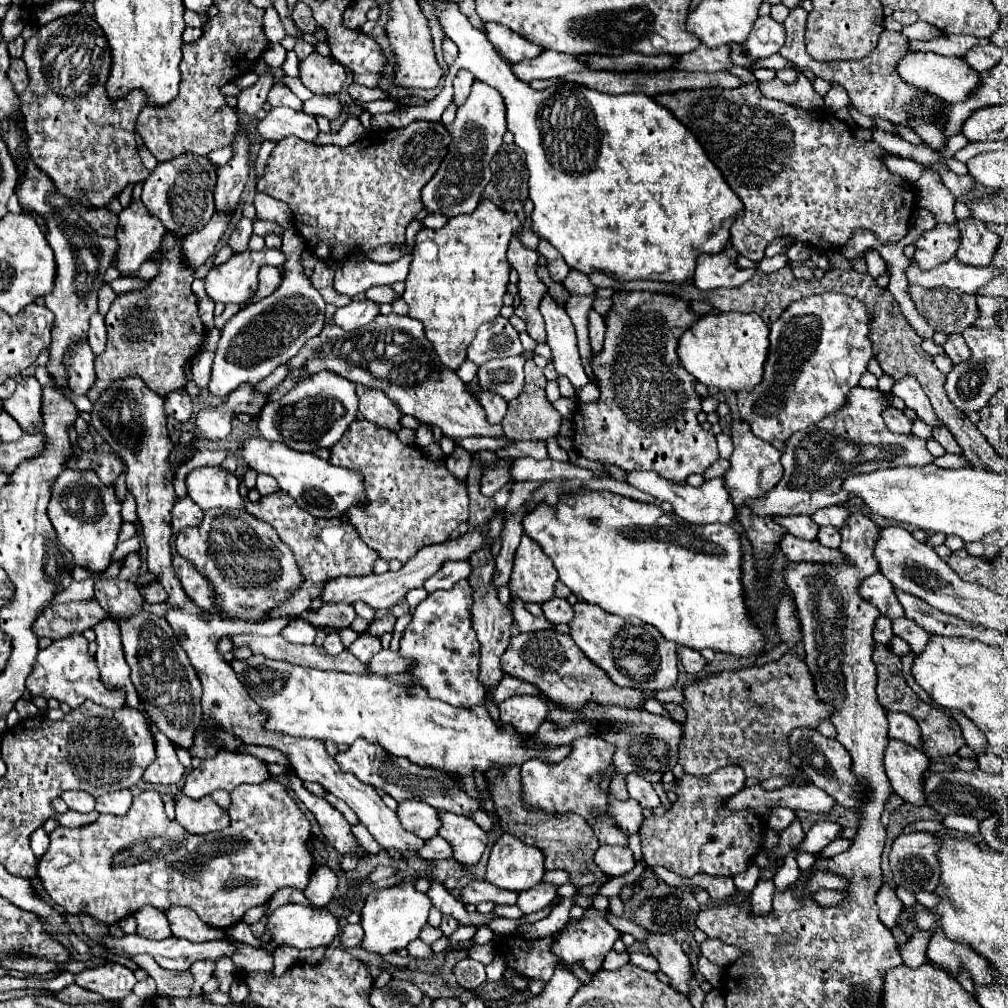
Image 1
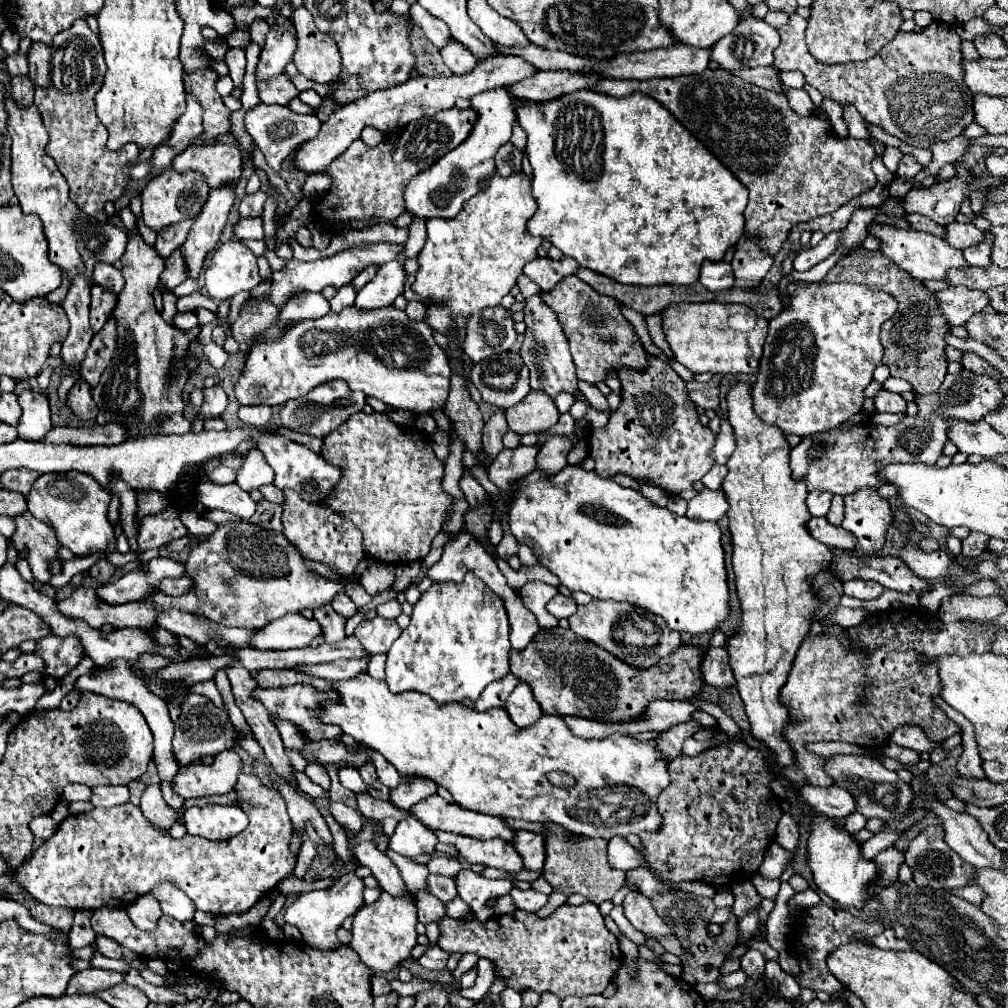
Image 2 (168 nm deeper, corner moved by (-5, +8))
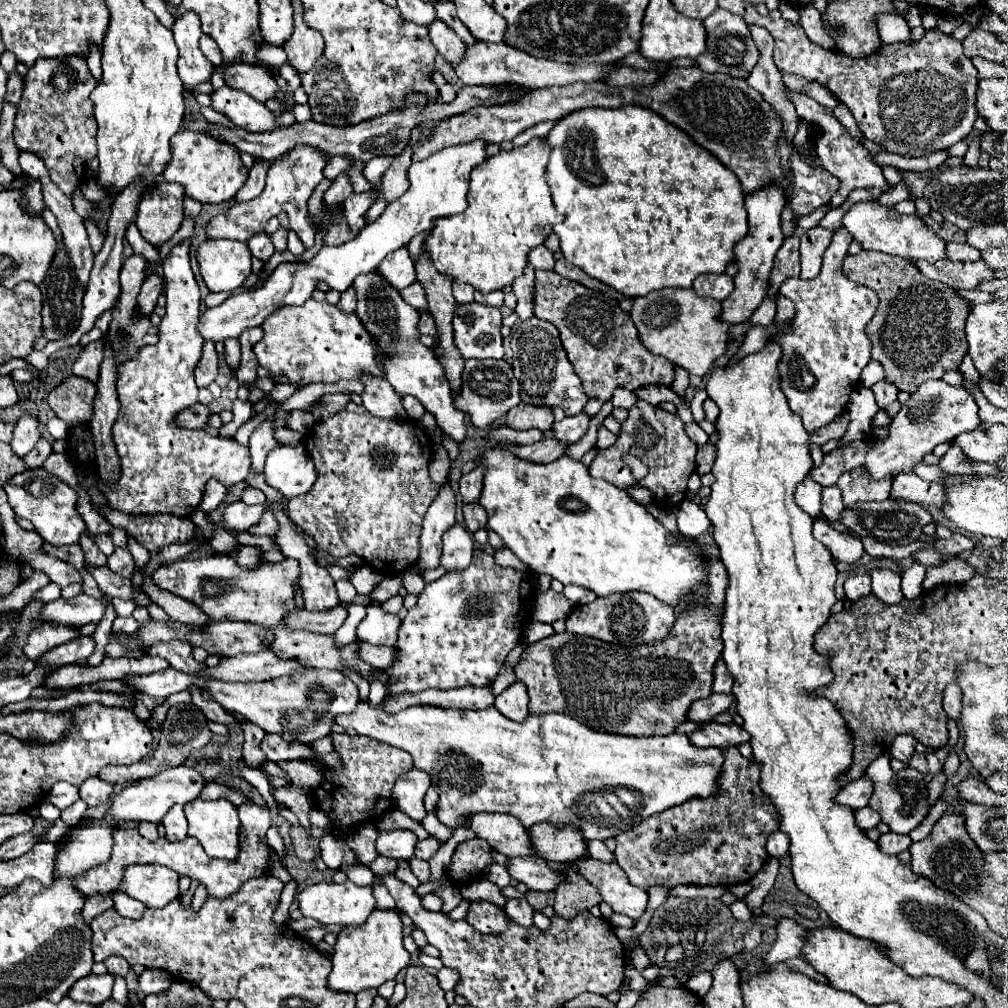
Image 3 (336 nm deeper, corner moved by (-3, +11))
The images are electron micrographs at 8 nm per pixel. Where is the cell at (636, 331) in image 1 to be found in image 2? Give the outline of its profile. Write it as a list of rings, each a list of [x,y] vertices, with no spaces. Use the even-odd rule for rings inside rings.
[[[650,357],[646,371],[618,371],[622,383],[622,405],[610,415],[610,421],[604,429],[590,429],[590,457],[596,461],[596,473],[600,477],[614,477],[616,473],[630,475],[638,483],[654,485],[664,489],[670,495],[680,495],[686,489],[692,489],[694,481],[700,481],[710,469],[712,459],[708,451],[712,449],[716,435],[698,423],[696,405],[688,399],[686,383],[658,357]]]

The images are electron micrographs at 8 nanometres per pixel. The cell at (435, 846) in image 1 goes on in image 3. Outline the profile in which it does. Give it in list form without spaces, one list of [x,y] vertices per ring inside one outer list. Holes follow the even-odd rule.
[[[382,830],[376,840],[376,850],[388,858],[412,858],[418,836],[412,830]]]

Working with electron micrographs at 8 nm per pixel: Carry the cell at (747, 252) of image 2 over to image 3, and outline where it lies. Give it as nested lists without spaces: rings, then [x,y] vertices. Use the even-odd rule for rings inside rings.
[[[764,188],[764,192],[754,192],[746,196],[746,210],[748,210],[748,234],[734,246],[734,264],[738,268],[734,276],[734,292],[722,302],[722,320],[730,324],[746,322],[752,312],[762,304],[768,292],[768,274],[772,270],[774,254],[784,242],[780,214],[786,206],[784,194],[778,188]]]

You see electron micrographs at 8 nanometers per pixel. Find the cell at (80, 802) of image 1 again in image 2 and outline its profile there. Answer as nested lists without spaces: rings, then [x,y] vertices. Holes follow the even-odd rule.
[[[68,785],[66,789],[64,789],[64,793],[62,793],[62,799],[64,801],[68,801],[68,803],[74,803],[74,801],[88,801],[90,799],[90,787],[86,787],[86,785]]]

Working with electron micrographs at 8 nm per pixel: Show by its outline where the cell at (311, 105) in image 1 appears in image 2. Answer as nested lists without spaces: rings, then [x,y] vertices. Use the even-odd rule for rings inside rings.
[[[306,90],[300,92],[299,99],[308,105],[308,107],[320,107],[323,98],[319,96],[314,90]]]

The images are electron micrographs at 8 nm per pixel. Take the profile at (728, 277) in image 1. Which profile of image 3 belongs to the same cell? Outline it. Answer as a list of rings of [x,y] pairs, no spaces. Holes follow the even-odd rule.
[[[726,272],[724,274],[700,274],[694,280],[692,288],[696,290],[698,296],[712,296],[714,300],[724,300],[734,290],[734,280]],[[706,280],[712,284],[712,290],[708,290],[708,292],[702,290],[702,282],[706,282]]]

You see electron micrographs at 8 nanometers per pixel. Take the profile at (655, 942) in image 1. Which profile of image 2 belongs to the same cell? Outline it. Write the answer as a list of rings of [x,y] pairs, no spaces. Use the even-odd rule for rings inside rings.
[[[630,891],[624,901],[622,901],[622,909],[626,919],[638,929],[642,931],[646,937],[658,937],[658,935],[672,935],[672,929],[656,915],[652,903],[648,897],[644,897],[638,891]]]

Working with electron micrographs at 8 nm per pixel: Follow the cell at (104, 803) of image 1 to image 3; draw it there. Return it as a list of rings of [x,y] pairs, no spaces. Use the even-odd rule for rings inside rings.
[[[92,776],[88,778],[82,786],[80,786],[80,798],[88,804],[88,806],[98,806],[98,804],[106,804],[110,800],[114,792],[114,784]]]

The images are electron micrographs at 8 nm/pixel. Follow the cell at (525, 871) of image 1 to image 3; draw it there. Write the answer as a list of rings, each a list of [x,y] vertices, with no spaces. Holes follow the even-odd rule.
[[[536,824],[528,828],[534,854],[542,860],[574,862],[586,854],[586,842],[576,828],[560,828],[552,824]]]

